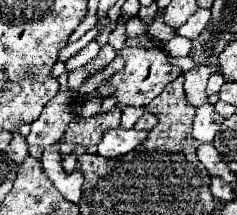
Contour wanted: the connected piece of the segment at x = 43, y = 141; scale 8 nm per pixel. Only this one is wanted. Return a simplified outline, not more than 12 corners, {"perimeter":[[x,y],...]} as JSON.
{"perimeter":[[67,72],[57,80],[57,96],[31,124],[27,144],[61,140],[75,118],[77,92],[67,90]]}

